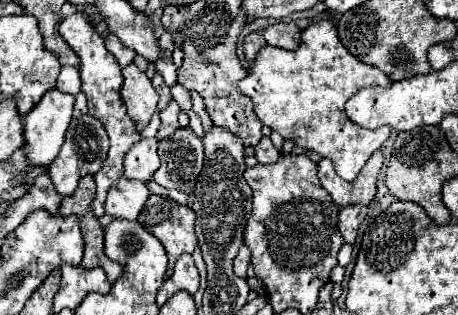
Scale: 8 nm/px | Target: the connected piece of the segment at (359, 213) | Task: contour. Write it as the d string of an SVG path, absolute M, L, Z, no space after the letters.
M345 206L339 212L339 232L347 244L355 242L357 228L367 216L367 206Z

